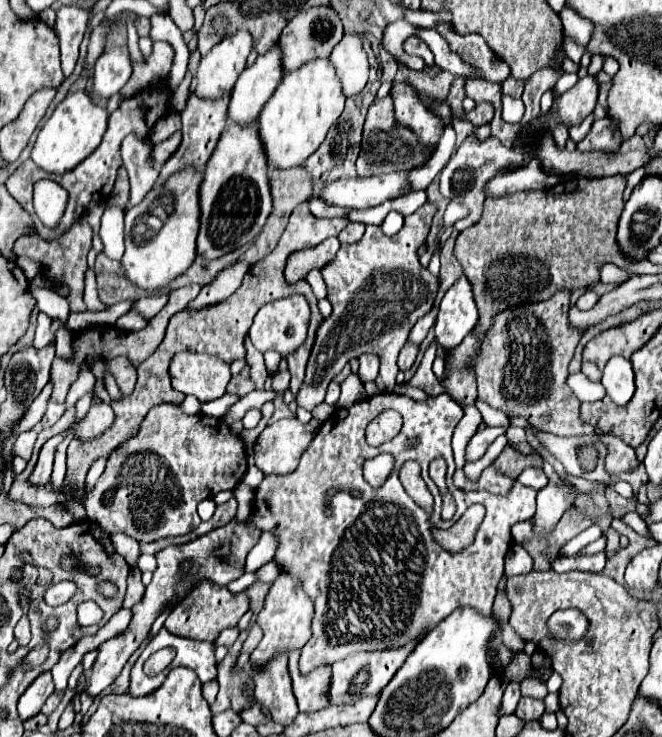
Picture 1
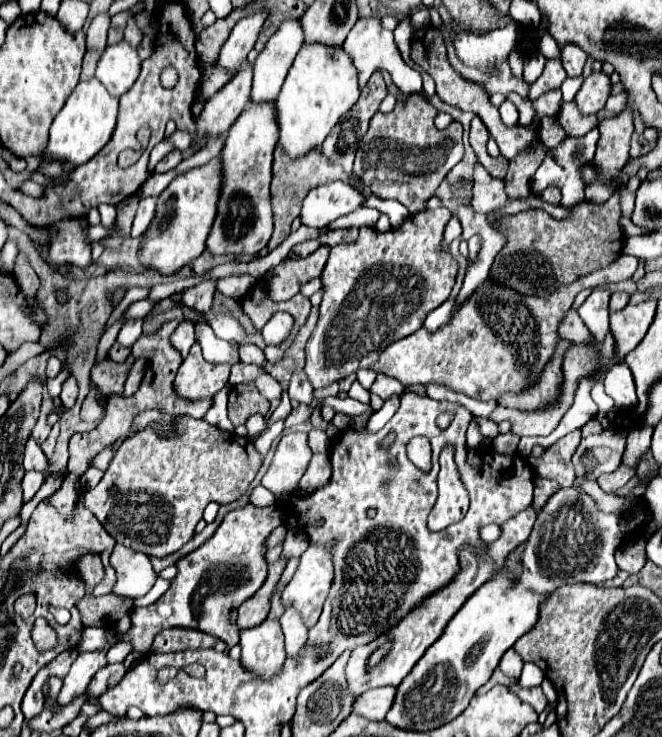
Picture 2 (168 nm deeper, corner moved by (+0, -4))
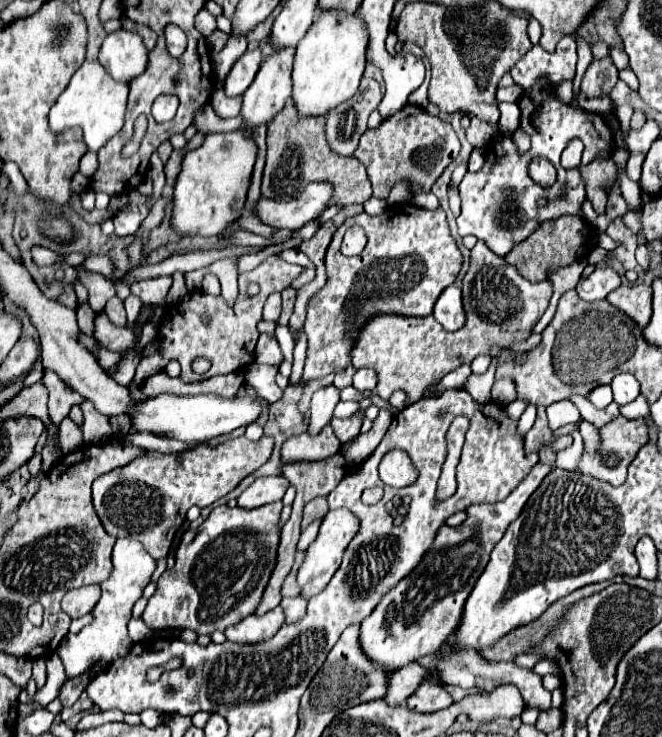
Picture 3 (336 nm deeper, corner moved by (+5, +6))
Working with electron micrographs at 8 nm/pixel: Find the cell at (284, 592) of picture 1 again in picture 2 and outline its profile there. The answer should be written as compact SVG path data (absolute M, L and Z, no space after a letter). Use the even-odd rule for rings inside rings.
M311 544L311 546L301 554L299 566L297 566L293 578L289 580L289 584L285 586L283 596L281 596L283 606L285 606L285 608L289 608L289 606L295 608L295 610L301 614L301 618L303 618L303 622L305 622L307 628L313 628L313 626L317 624L319 616L321 616L321 606L323 606L325 598L327 598L327 590L329 590L329 586L331 586L331 576L333 576L333 566L331 566L329 548L327 548L327 546L313 546L313 544Z

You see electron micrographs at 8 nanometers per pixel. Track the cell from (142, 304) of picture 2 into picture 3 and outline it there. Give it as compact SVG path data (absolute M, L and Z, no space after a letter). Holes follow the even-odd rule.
M292 239L285 243L266 247L257 253L242 255L238 258L238 274L253 270L266 258L268 258L268 256L278 254L285 249L298 248L301 243L302 240Z

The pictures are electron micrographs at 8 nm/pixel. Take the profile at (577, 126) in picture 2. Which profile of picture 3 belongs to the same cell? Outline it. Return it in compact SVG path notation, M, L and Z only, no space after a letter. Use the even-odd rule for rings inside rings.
M576 38L578 62L576 66L576 74L572 81L573 88L578 92L580 90L583 75L593 60L591 46L582 38Z

